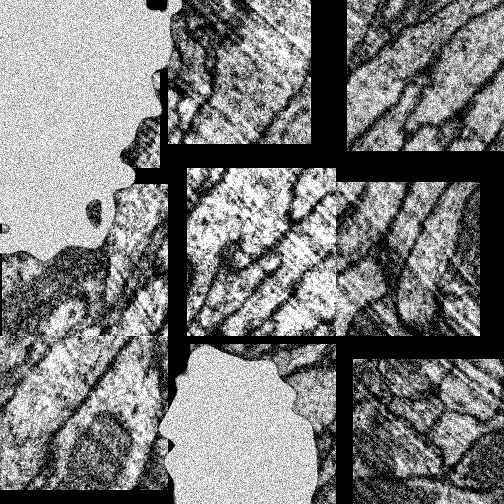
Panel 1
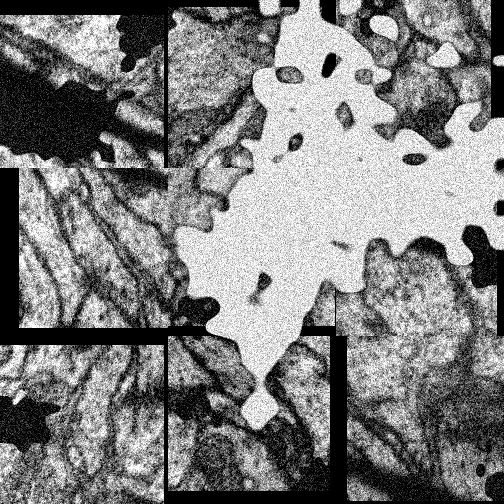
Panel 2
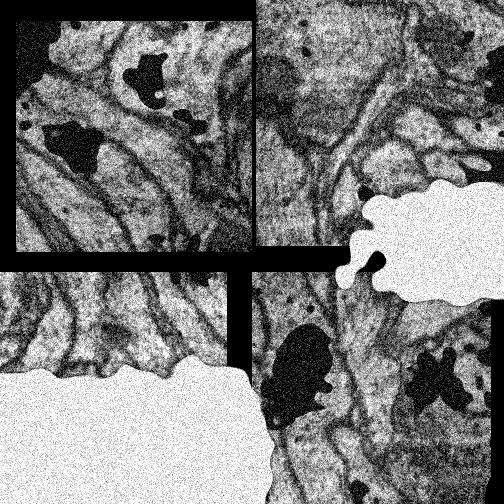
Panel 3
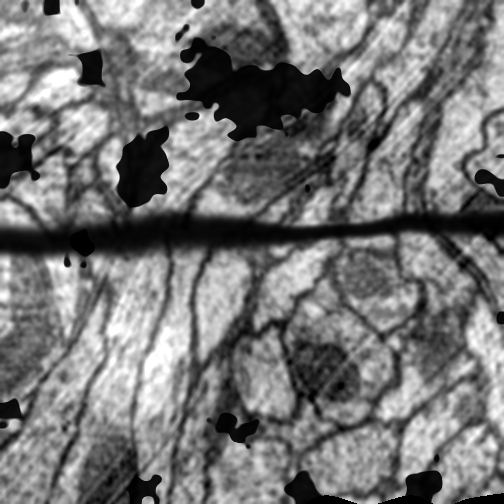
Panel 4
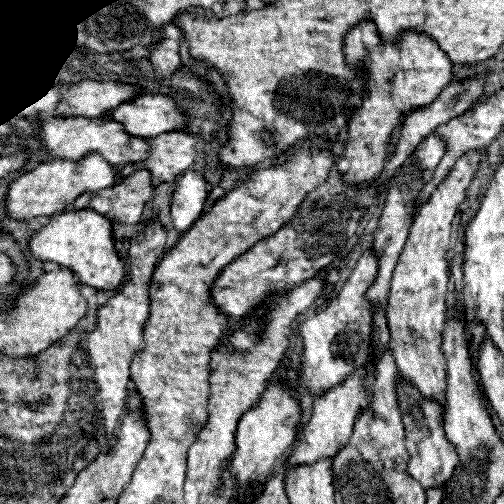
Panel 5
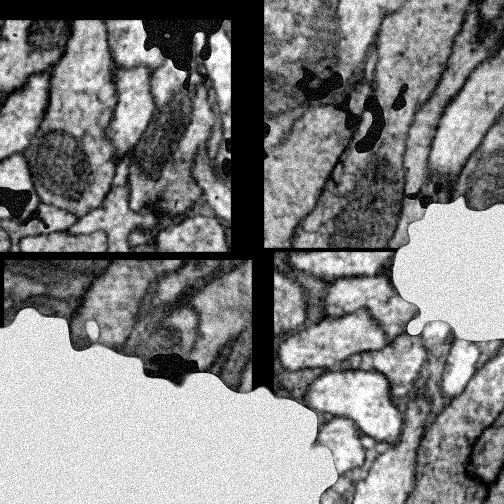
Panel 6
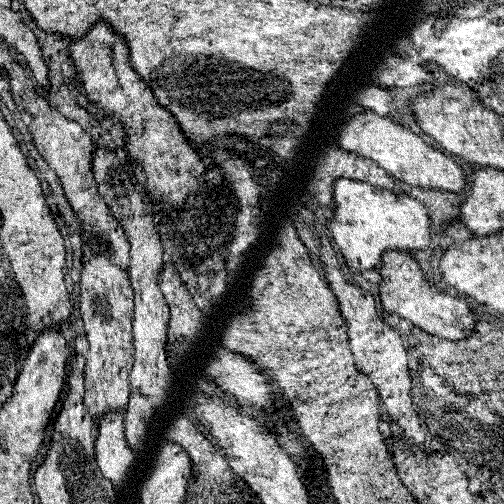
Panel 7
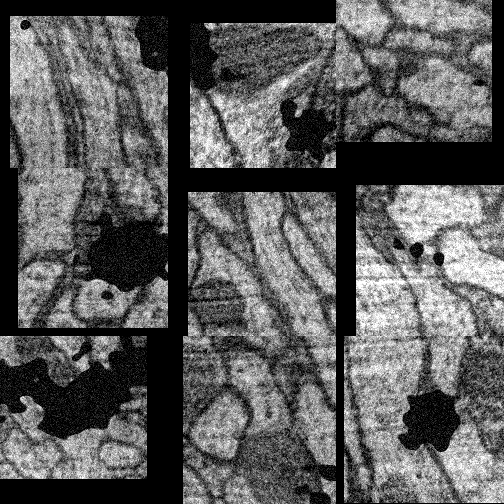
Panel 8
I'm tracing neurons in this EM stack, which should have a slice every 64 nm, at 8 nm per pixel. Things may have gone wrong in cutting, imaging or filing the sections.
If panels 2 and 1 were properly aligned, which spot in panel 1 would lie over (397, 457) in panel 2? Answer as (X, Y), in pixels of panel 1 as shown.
(419, 24)

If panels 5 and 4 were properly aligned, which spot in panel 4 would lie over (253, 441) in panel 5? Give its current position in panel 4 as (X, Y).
(206, 317)

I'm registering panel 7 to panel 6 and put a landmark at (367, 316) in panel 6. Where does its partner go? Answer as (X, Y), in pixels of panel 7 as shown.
(368, 123)

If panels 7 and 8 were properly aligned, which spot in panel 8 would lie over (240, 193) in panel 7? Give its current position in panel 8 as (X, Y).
(256, 163)

